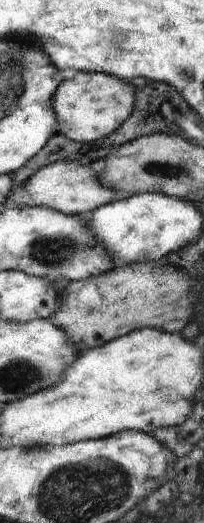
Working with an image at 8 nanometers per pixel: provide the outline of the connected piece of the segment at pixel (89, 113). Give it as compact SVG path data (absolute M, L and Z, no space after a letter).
M79 71L72 79L65 80L56 93L56 109L60 116L61 132L79 142L97 142L101 138L111 136L133 116L135 108L137 108L137 94L131 82L109 73Z

